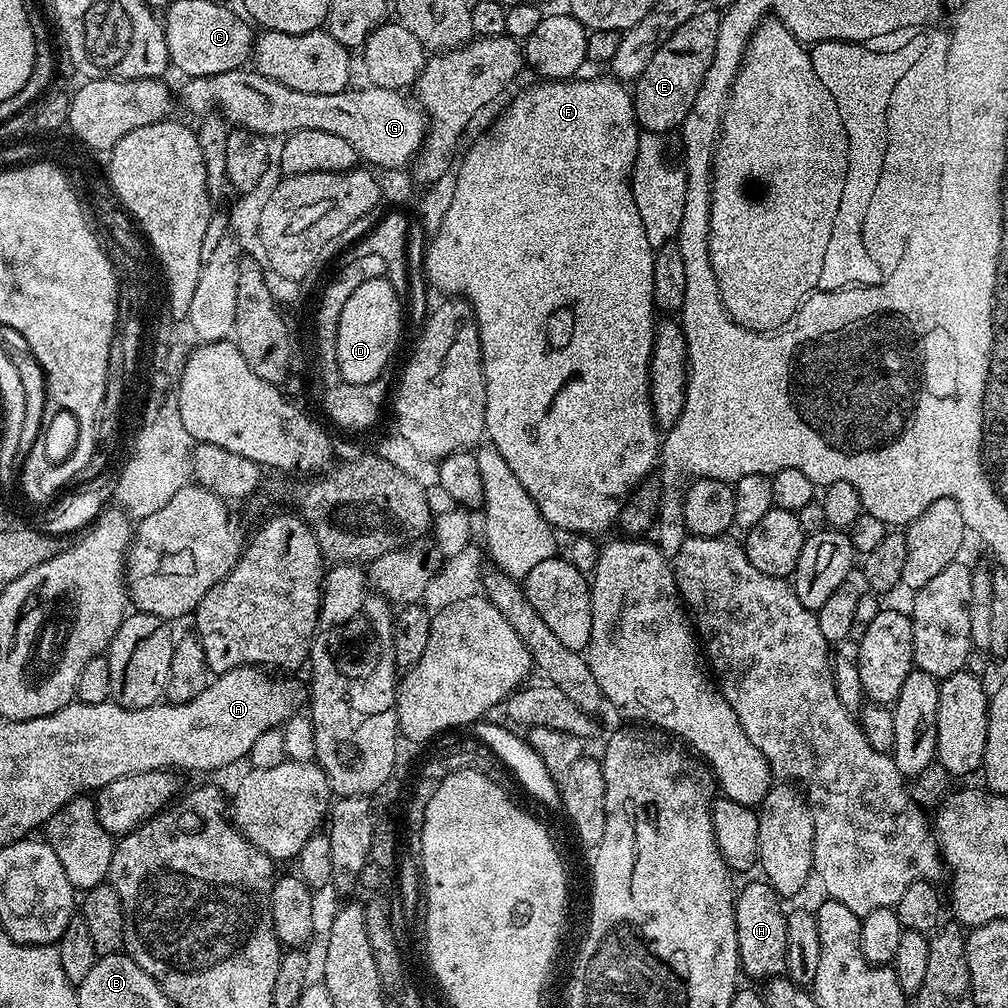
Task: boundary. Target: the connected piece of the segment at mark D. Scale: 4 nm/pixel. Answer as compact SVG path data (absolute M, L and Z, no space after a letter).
M382 276L362 282L362 286L350 294L342 310L342 318L338 318L336 339L338 368L342 370L346 382L365 384L385 375L384 367L391 362L400 342L400 300L402 302L401 293L396 292L394 286Z

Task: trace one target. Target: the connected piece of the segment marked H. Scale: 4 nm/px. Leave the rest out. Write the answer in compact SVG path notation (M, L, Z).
M757 878L752 880L744 889L739 889L738 895L735 897L736 902L736 933L738 934L738 950L740 951L740 967L743 975L746 977L753 976L761 982L767 981L769 978L780 978L787 973L786 966L786 908L783 908L782 897L779 892L772 889L771 884L763 879Z

